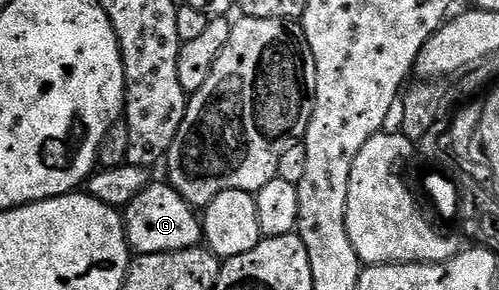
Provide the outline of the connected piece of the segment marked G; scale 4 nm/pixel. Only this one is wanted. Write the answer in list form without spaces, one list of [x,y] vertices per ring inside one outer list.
[[[168,184],[147,185],[124,208],[126,241],[135,255],[167,254],[173,250],[191,250],[203,241],[202,223],[195,207]]]

